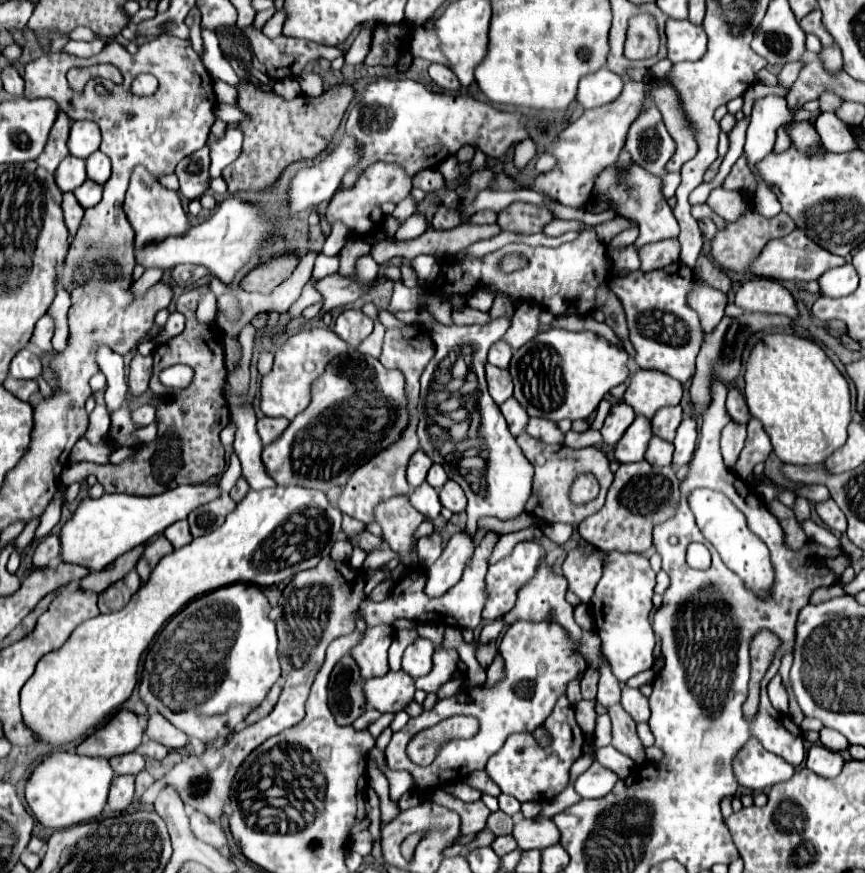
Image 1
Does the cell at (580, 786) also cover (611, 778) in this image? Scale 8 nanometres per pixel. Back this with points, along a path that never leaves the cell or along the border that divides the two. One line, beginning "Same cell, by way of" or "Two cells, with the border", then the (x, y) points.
Same cell, by way of (595, 788)

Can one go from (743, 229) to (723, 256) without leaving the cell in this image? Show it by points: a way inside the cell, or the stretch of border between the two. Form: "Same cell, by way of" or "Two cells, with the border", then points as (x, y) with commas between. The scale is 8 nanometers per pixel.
Same cell, by way of (736, 246)

